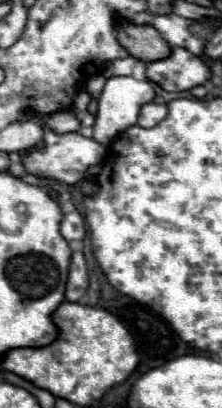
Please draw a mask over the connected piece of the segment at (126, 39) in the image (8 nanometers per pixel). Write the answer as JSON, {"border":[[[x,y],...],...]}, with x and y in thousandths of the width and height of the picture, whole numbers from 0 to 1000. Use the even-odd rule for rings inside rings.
{"border":[[[527,39],[527,98],[536,108],[608,142],[644,152],[689,152],[761,137],[761,108],[725,93],[725,83],[671,59],[599,59],[545,39]]]}

